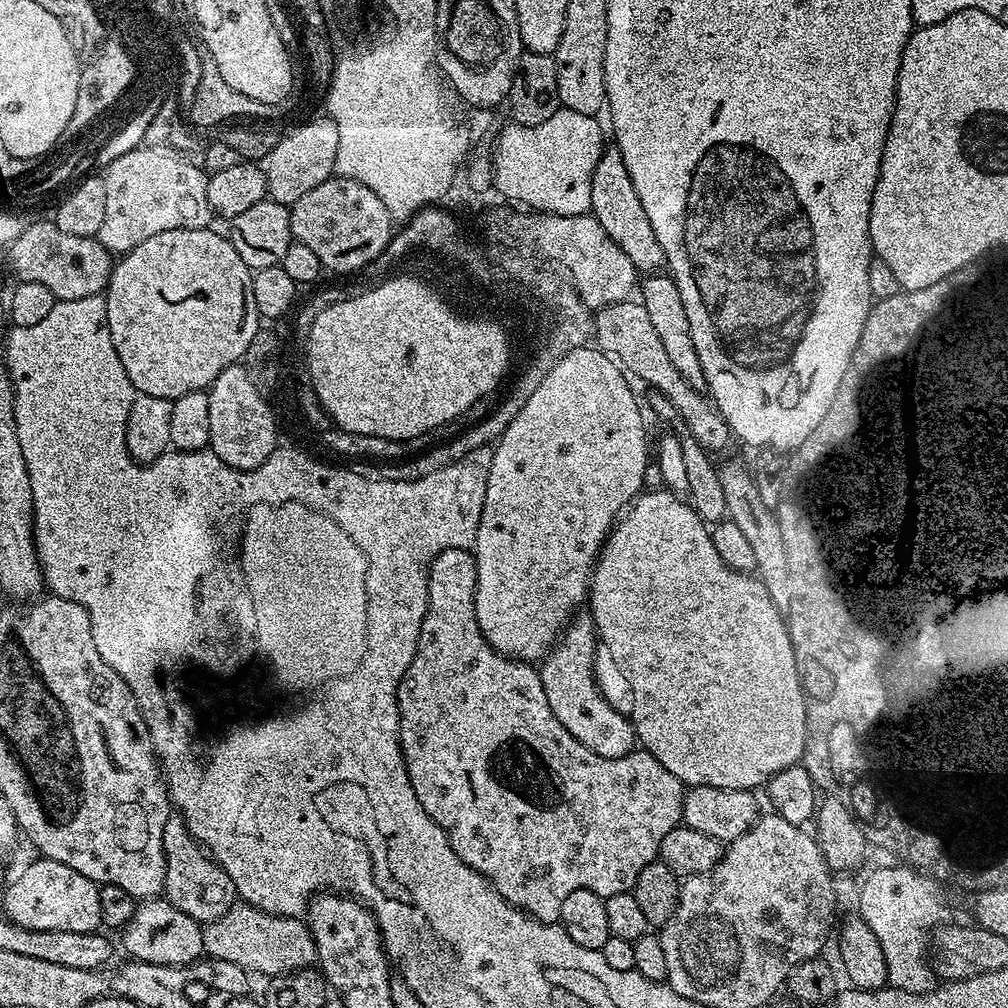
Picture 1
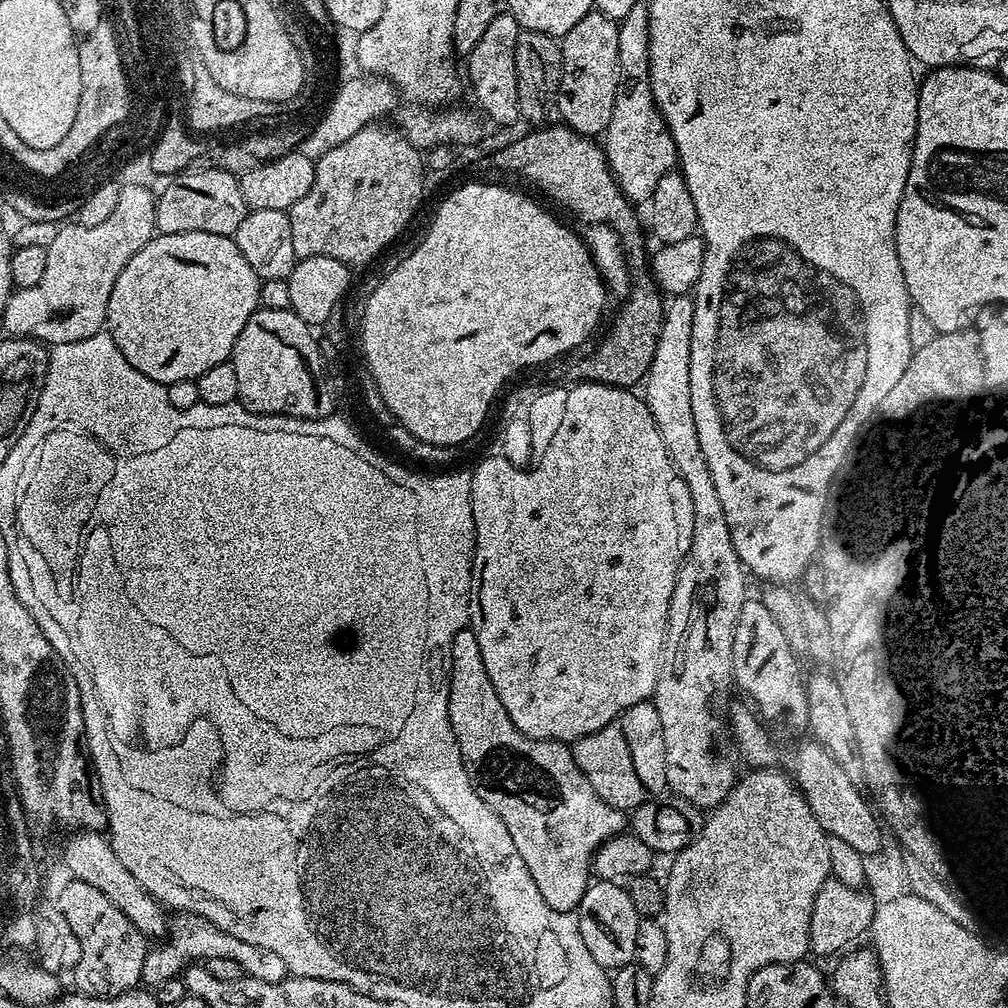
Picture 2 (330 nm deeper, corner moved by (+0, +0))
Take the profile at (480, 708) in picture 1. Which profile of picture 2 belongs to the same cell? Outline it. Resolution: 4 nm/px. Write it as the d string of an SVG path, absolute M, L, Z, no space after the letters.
M471 627L454 634L448 674L448 709L466 774L472 780L472 791L477 800L486 802L486 806L502 818L506 830L510 830L510 838L514 838L514 846L518 846L518 854L522 854L522 862L526 862L526 870L530 878L534 878L538 894L546 898L546 906L559 912L579 908L582 894L590 883L588 872L590 876L595 854L609 838L625 831L625 813L610 806L610 802L603 800L598 790L590 786L590 778L586 778L578 762L574 762L574 754L567 743L535 740L514 726L510 714L506 714L506 706L502 706L502 698L498 698L490 682L490 674L486 674L482 650L478 650L478 638Z

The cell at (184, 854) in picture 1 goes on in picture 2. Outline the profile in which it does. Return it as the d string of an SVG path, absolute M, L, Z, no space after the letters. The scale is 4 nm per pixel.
M202 914L176 915L178 916L173 918L172 925L168 928L168 944L143 957L142 980L145 985L160 986L189 962L207 962L210 958L230 958L230 962L238 962L243 975L262 978L262 982L278 982L289 975L288 967L284 965L282 958L270 954L270 950L262 950L258 944L242 942L242 938L222 930Z

